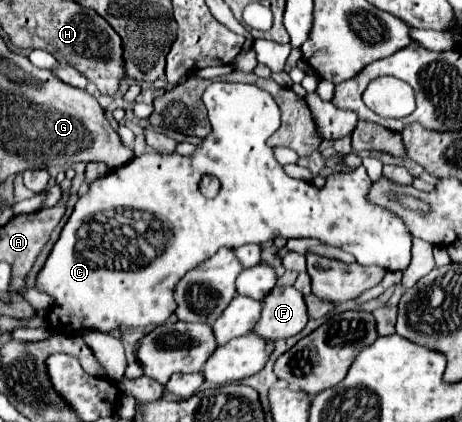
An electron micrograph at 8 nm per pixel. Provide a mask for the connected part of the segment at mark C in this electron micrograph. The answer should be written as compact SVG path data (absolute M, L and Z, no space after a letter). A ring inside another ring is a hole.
M211 82L203 94L203 104L207 108L207 116L209 116L209 122L211 122L211 134L205 136L201 142L197 142L197 148L191 156L181 156L181 154L159 154L159 152L151 152L151 154L141 154L141 156L135 156L135 162L129 162L121 168L115 168L111 170L105 178L97 178L97 182L91 182L89 184L89 190L85 196L81 196L75 204L75 210L73 214L69 216L69 222L65 224L63 232L61 232L61 238L55 242L43 270L39 272L37 276L37 288L41 292L47 292L49 296L55 298L55 304L53 304L53 310L55 314L63 314L63 330L65 332L79 332L79 330L87 330L87 328L97 328L101 332L109 332L109 330L115 330L119 326L129 326L129 328L147 328L147 326L161 326L167 322L167 318L175 312L177 304L173 300L173 288L175 284L181 280L181 276L185 272L189 272L191 268L195 268L197 264L201 264L203 260L207 260L209 256L213 256L219 248L227 246L227 248L239 248L243 244L263 244L267 240L273 240L277 236L283 236L283 238L317 238L317 240L323 240L331 246L337 246L349 254L353 254L357 258L359 264L363 266L369 266L369 264L377 264L377 266L383 266L387 270L405 270L411 262L411 236L409 236L409 230L407 226L397 218L393 216L391 212L379 208L379 206L373 206L367 202L367 190L371 186L371 178L367 176L365 168L359 166L359 168L353 168L349 171L340 171L337 174L331 174L327 178L327 184L325 188L315 188L313 184L305 182L305 180L295 180L291 176L285 174L283 166L275 160L273 156L273 150L265 144L265 140L279 128L279 106L275 104L273 96L253 84L235 84L235 82ZM203 176L215 176L219 182L221 182L221 190L219 194L213 198L213 200L207 200L201 192L199 192L199 182ZM141 212L147 212L151 218L141 218Z

